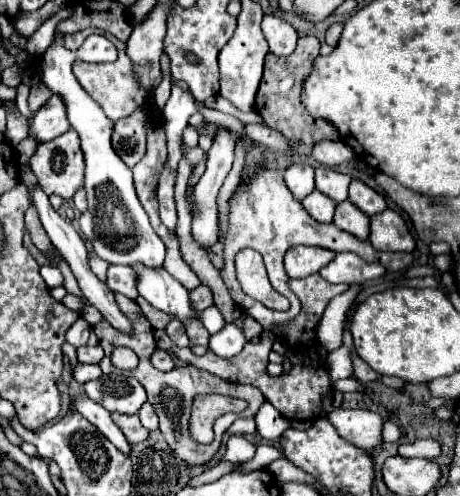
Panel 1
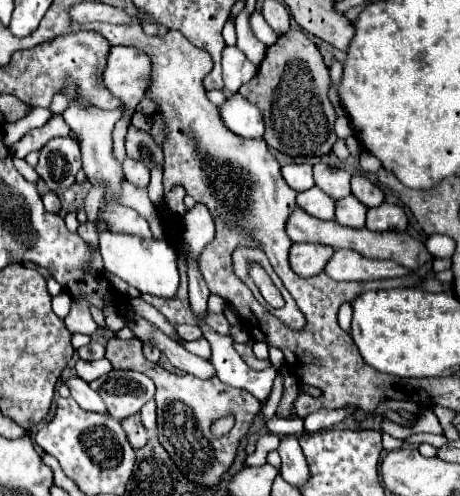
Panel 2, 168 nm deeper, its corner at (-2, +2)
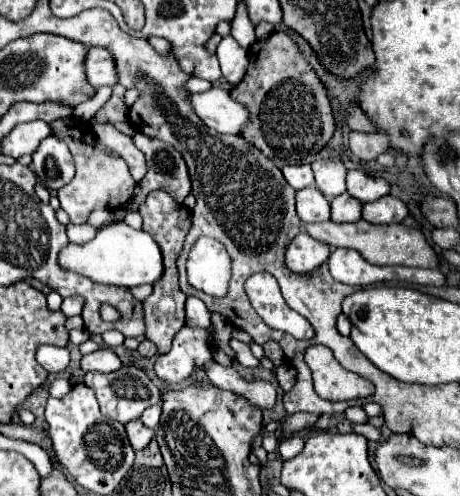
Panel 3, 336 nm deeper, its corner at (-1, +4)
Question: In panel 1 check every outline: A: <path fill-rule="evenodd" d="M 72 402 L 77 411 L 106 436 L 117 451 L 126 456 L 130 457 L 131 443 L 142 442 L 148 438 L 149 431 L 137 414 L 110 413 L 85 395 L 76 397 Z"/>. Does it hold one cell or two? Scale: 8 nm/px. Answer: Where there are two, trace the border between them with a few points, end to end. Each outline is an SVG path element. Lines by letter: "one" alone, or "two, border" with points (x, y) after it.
A: two, border (111, 413), (110, 416), (113, 423), (130, 443)

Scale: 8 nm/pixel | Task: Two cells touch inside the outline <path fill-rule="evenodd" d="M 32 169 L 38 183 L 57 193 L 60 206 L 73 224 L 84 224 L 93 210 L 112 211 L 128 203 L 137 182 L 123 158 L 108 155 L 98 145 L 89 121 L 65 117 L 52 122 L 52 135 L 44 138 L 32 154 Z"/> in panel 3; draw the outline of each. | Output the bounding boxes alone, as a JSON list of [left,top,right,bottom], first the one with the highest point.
[[52,117,137,224],[31,135,76,192]]

